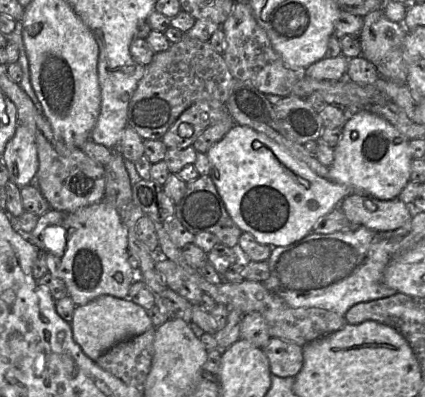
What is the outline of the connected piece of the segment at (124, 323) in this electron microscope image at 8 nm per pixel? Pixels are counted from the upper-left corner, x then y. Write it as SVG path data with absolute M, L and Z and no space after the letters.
M102 295L93 301L76 306L71 321L73 338L87 357L96 361L115 344L140 335L154 327L147 310L129 299Z

